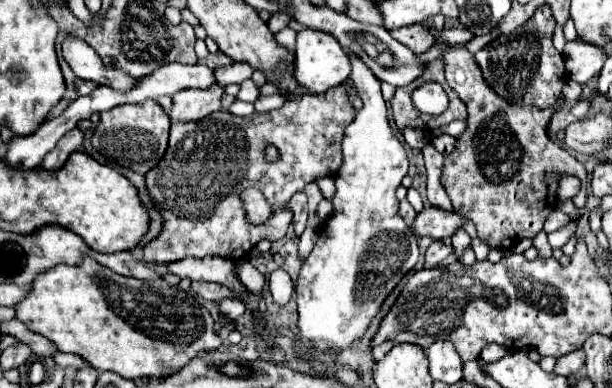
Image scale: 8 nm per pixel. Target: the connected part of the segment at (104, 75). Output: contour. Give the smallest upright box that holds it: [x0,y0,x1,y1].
[63,37,135,91]

